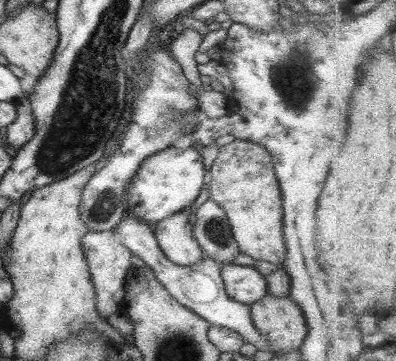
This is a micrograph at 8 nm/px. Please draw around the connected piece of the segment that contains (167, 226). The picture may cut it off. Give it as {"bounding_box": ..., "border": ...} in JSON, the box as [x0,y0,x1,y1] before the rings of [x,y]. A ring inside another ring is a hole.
{"bounding_box":[154,207,203,266],"border":[[[190,207],[172,215],[172,218],[157,222],[154,236],[164,256],[174,264],[186,266],[203,260],[203,252],[191,234],[188,222]]]}

